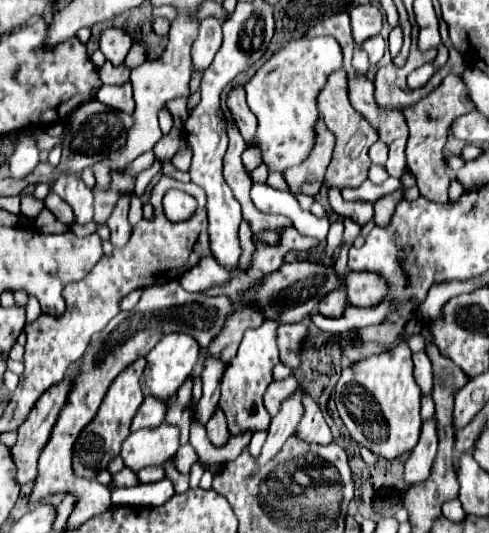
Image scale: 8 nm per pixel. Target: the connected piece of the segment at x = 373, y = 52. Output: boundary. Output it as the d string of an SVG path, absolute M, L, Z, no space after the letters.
M375 35L375 37L367 39L365 43L361 43L361 49L369 57L369 65L377 65L381 61L381 57L385 53L385 47L387 47L387 43L385 43L385 39L381 35Z

